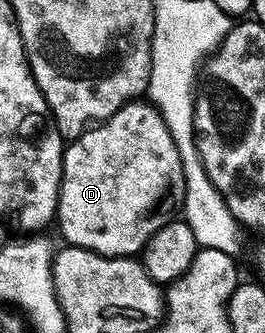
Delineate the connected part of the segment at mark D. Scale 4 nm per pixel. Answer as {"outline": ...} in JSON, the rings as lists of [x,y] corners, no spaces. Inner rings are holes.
{"outline":[[[146,100],[127,102],[119,110],[107,118],[105,122],[91,125],[79,138],[73,139],[62,152],[62,183],[58,189],[58,212],[56,215],[56,227],[66,237],[65,241],[72,246],[79,246],[85,250],[91,250],[97,254],[105,254],[107,258],[125,258],[127,256],[141,255],[142,249],[148,244],[148,240],[160,228],[164,228],[179,213],[184,196],[184,168],[180,168],[180,152],[176,152],[176,144],[172,140],[172,134],[164,124],[157,109]]]}

